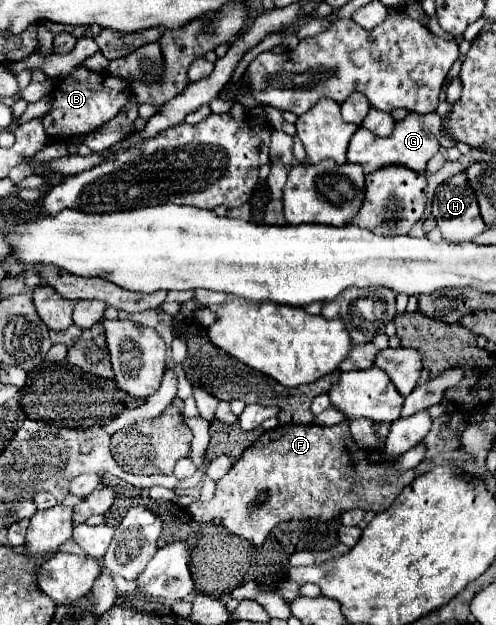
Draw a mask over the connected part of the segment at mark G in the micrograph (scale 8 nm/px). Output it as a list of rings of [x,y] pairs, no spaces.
[[[410,111],[400,123],[396,121],[390,137],[378,137],[374,133],[370,133],[368,129],[360,127],[350,141],[348,163],[360,163],[364,167],[364,173],[372,173],[386,165],[404,165],[412,171],[422,173],[426,169],[426,163],[440,149],[440,133],[442,133],[442,121],[436,111],[426,113],[426,115]]]

